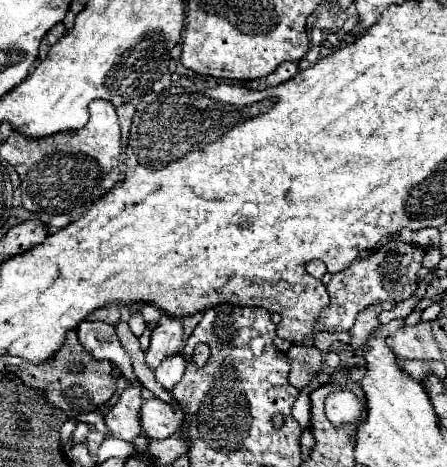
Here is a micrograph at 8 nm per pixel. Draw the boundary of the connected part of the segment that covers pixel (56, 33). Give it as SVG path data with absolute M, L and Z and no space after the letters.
M56 23L46 35L44 35L44 39L42 39L42 45L40 45L40 59L44 59L46 57L46 53L48 53L48 49L62 37L66 33L66 27L62 25L62 23Z

